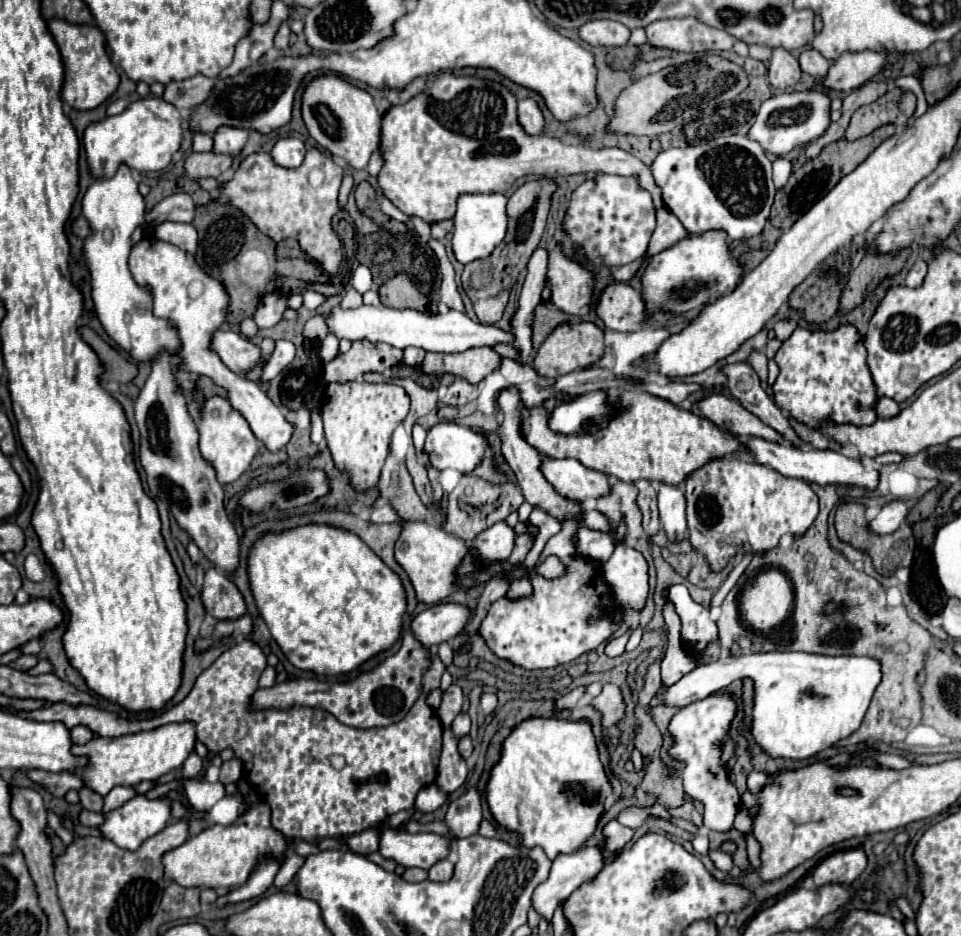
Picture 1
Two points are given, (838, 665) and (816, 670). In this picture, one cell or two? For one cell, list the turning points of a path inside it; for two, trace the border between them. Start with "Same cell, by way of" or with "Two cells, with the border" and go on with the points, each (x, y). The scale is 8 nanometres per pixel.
Same cell, by way of (826, 664)

